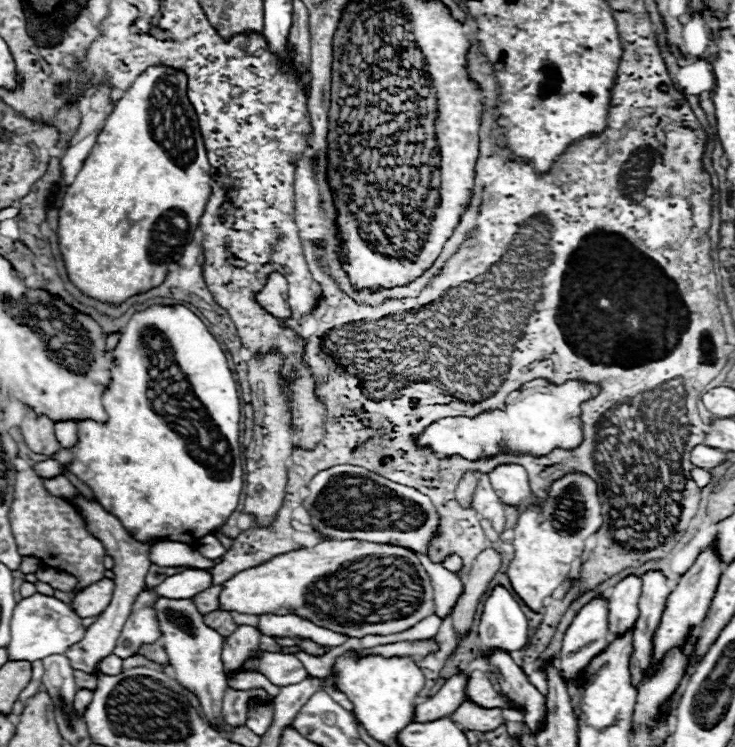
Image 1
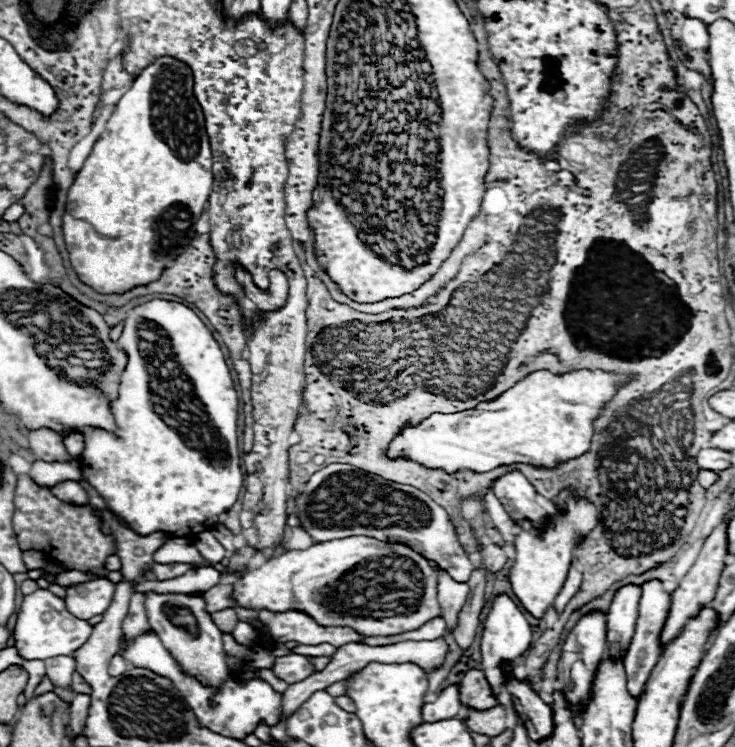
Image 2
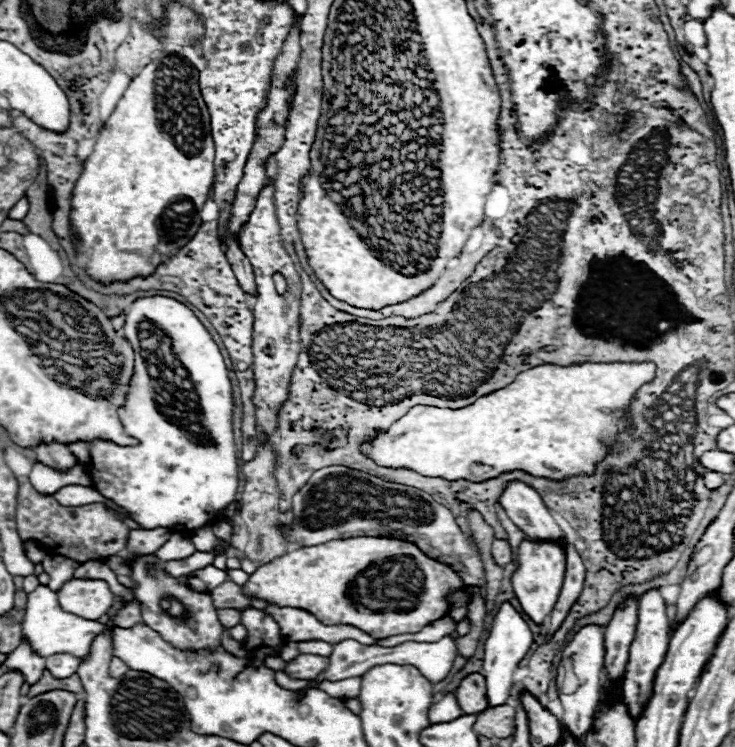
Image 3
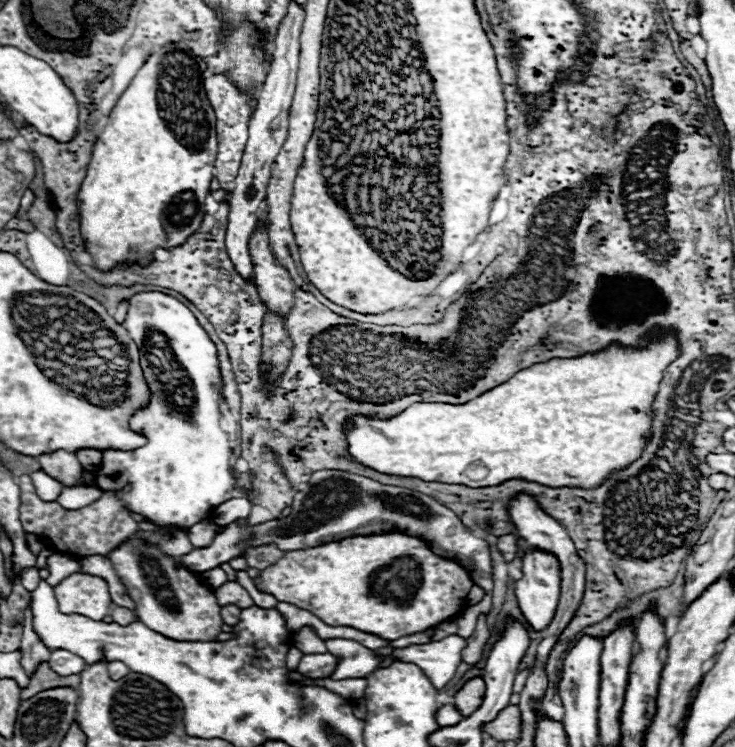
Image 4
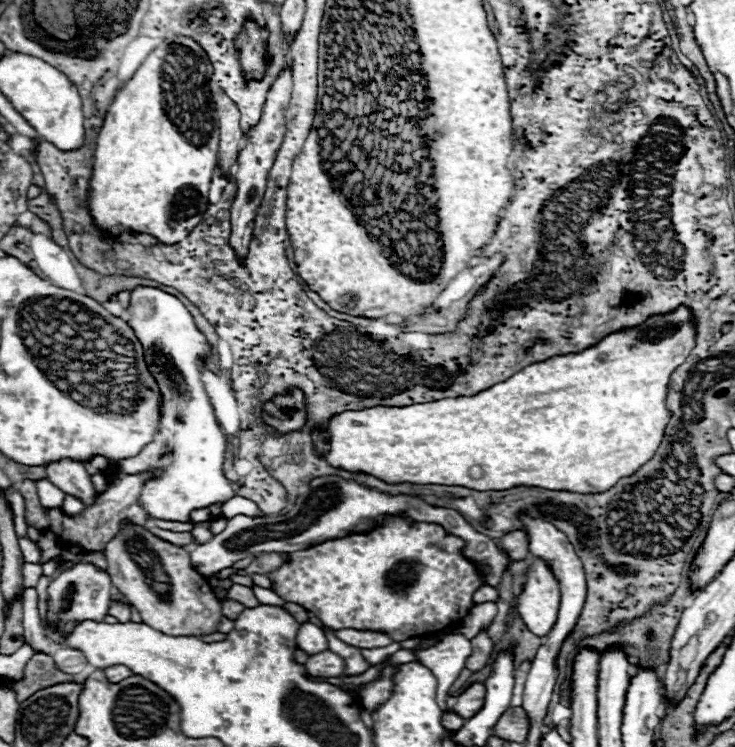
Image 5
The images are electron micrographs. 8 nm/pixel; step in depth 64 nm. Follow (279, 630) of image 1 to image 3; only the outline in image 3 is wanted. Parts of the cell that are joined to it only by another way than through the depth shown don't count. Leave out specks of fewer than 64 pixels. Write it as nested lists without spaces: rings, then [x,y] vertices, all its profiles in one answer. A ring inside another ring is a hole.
[[[268,606],[268,614],[276,618],[280,624],[282,636],[286,640],[324,640],[324,642],[342,642],[342,640],[358,640],[360,644],[376,644],[378,640],[372,638],[366,632],[360,632],[354,626],[326,626],[320,620],[316,620],[314,614],[300,610],[300,608],[290,608],[290,606]]]

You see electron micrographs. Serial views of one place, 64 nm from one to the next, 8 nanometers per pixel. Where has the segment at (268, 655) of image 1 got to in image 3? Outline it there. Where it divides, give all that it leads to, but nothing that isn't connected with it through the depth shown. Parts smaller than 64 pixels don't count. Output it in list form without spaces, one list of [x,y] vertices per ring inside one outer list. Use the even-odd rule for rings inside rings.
[[[300,654],[296,660],[286,664],[286,674],[290,678],[302,678],[302,680],[310,680],[314,676],[318,676],[318,672],[322,672],[322,668],[326,668],[326,664],[330,664],[330,658],[326,656],[314,656],[314,654]]]

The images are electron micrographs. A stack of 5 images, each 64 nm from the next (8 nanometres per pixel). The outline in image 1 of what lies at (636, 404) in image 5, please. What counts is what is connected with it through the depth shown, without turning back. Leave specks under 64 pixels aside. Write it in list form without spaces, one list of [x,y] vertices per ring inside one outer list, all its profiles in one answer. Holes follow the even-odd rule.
[[[532,380],[530,384],[524,384],[524,388],[514,390],[506,398],[506,408],[504,410],[490,410],[482,412],[476,418],[468,416],[458,416],[458,418],[440,418],[434,420],[430,426],[424,428],[420,436],[416,436],[418,446],[426,446],[432,452],[436,452],[440,458],[450,458],[450,456],[462,456],[466,460],[478,460],[478,458],[494,458],[500,452],[518,452],[518,454],[530,454],[530,456],[548,456],[554,448],[564,448],[564,450],[574,450],[578,444],[584,440],[584,430],[582,430],[582,402],[590,400],[590,396],[598,396],[600,386],[598,384],[586,384],[580,380],[566,380],[566,384],[550,384],[548,380]]]

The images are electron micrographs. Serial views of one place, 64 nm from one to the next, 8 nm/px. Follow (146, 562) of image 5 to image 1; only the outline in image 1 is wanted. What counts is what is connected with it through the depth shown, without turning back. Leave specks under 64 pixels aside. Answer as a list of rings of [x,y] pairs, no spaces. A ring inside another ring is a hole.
[[[158,598],[154,602],[158,628],[162,632],[162,646],[168,652],[168,658],[174,668],[174,678],[194,690],[202,702],[204,714],[212,724],[218,724],[222,720],[220,708],[222,708],[222,696],[228,688],[228,676],[224,672],[222,664],[222,636],[214,632],[214,628],[204,624],[204,614],[198,612],[194,600],[174,600],[174,598]]]

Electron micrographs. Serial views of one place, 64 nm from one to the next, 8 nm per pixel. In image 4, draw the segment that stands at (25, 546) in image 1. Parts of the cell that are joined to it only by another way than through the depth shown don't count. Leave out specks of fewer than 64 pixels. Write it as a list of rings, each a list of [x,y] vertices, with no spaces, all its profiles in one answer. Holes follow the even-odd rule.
[[[20,476],[20,520],[26,532],[38,534],[52,542],[52,548],[62,554],[72,556],[92,556],[92,554],[108,554],[122,540],[130,538],[138,530],[138,520],[132,518],[132,510],[124,504],[126,492],[104,492],[100,500],[88,504],[80,510],[64,510],[58,502],[42,502],[36,494],[36,488],[30,476]]]

